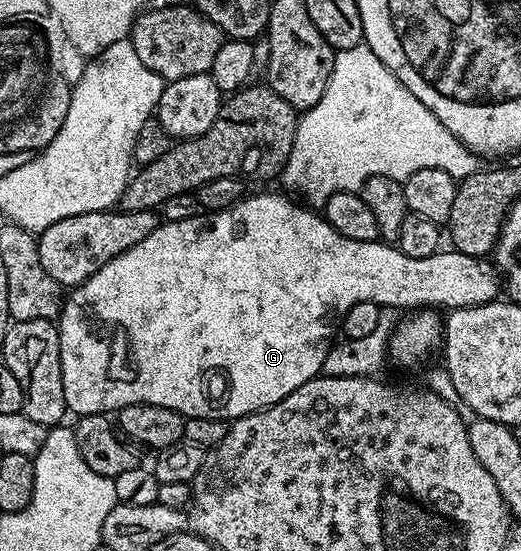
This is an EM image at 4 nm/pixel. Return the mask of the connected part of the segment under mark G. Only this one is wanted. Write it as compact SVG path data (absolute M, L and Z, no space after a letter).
M257 195L253 199L240 200L229 211L216 211L214 213L204 213L197 217L189 217L188 219L176 217L172 223L167 221L160 222L157 229L153 229L153 233L149 233L149 237L145 237L145 241L137 241L137 245L133 245L125 253L121 253L117 257L113 257L101 269L97 269L91 274L84 283L80 283L78 287L74 288L66 296L63 310L59 312L57 326L59 328L59 344L61 345L61 377L65 385L65 401L67 402L68 412L75 417L82 417L84 415L107 415L108 413L117 413L122 407L129 405L137 405L138 403L148 403L149 405L165 405L165 409L173 409L177 413L181 413L187 419L196 419L197 417L209 417L210 419L226 419L234 421L243 415L251 415L254 411L263 411L267 407L272 407L277 401L281 401L285 397L289 397L289 393L293 393L301 385L305 385L311 379L316 378L322 372L323 362L325 361L325 353L333 342L333 336L337 331L337 320L347 312L353 304L357 301L365 301L372 299L374 303L387 307L415 307L411 309L439 309L435 307L443 306L446 309L454 309L457 307L476 307L482 303L494 303L500 298L499 295L499 275L486 263L483 259L474 259L473 256L467 255L471 253L464 253L459 249L440 249L434 255L429 257L405 257L405 253L399 251L398 246L392 245L387 241L367 242L365 240L350 240L349 237L342 236L337 229L330 226L322 214L314 215L311 211L306 211L303 207L297 207L290 203L287 199L282 199L279 195Z

